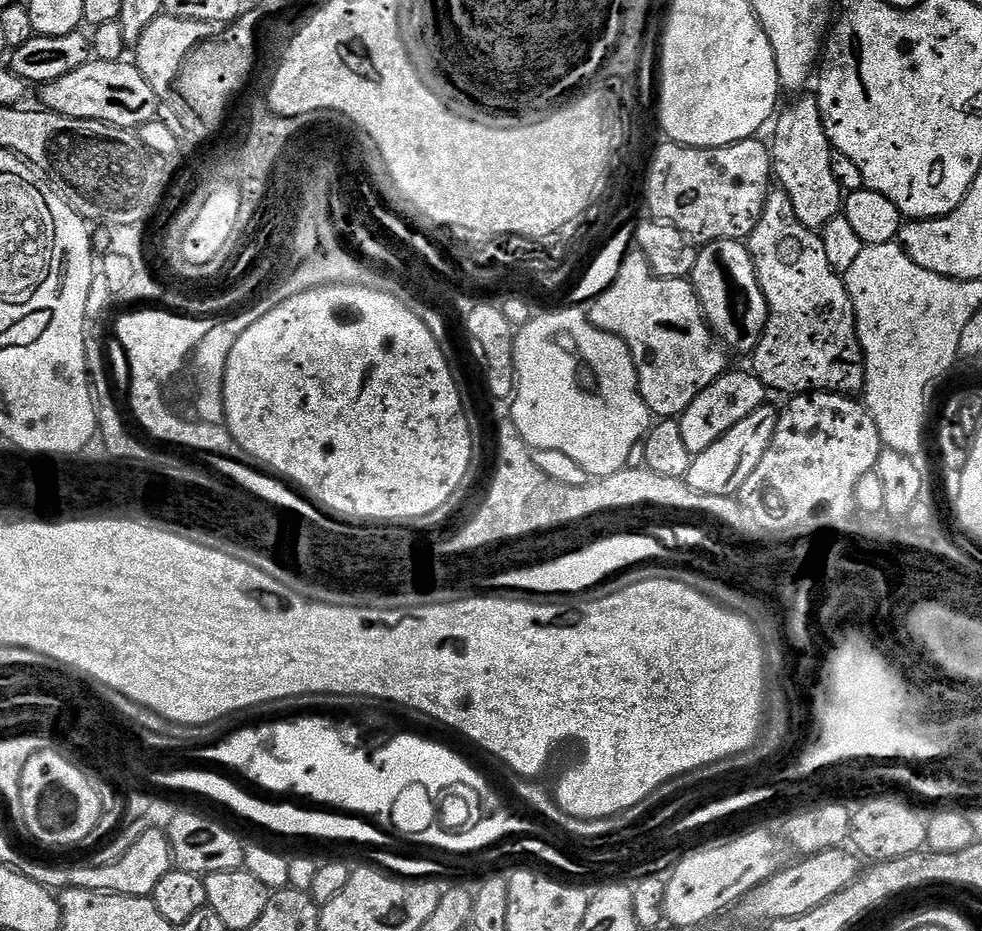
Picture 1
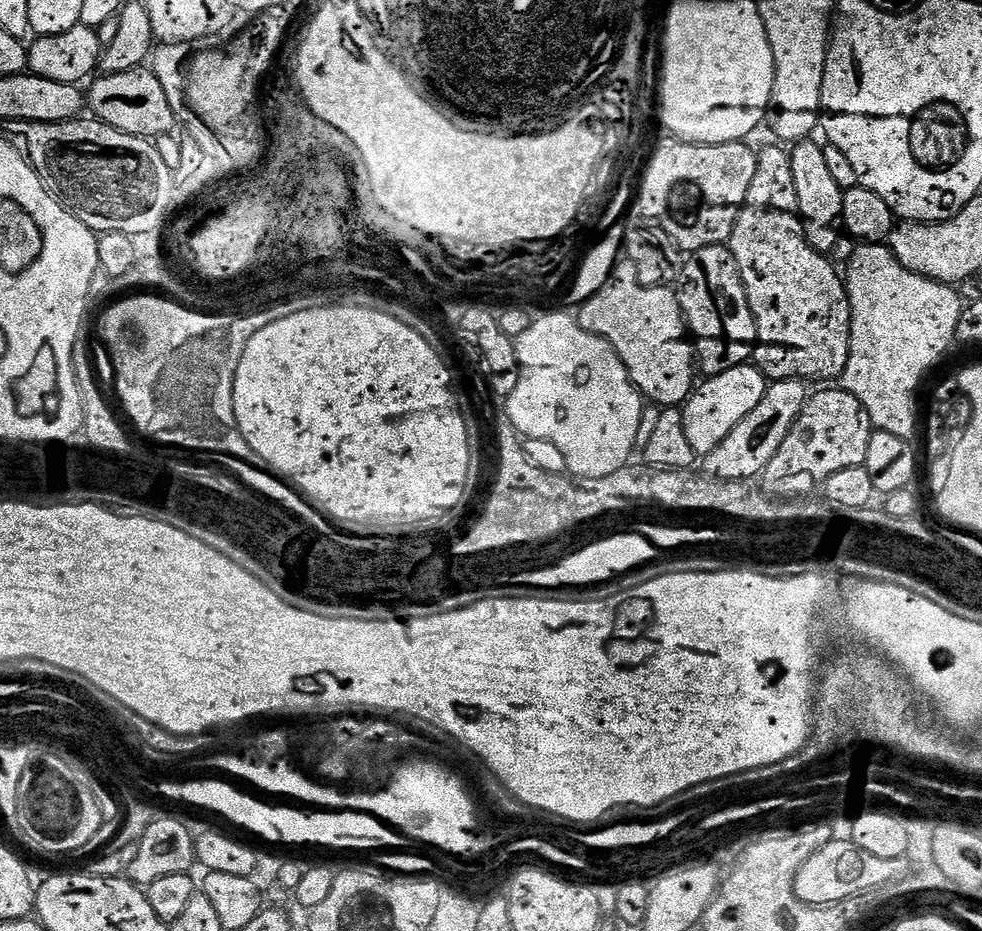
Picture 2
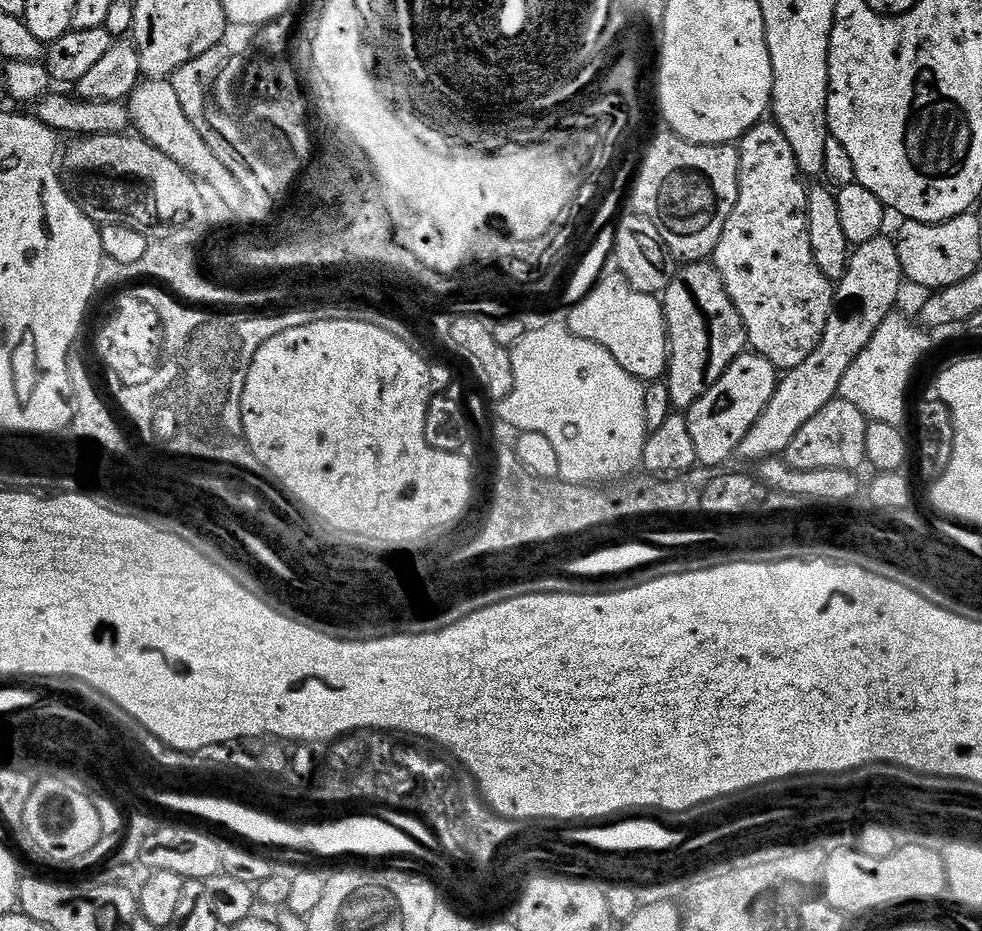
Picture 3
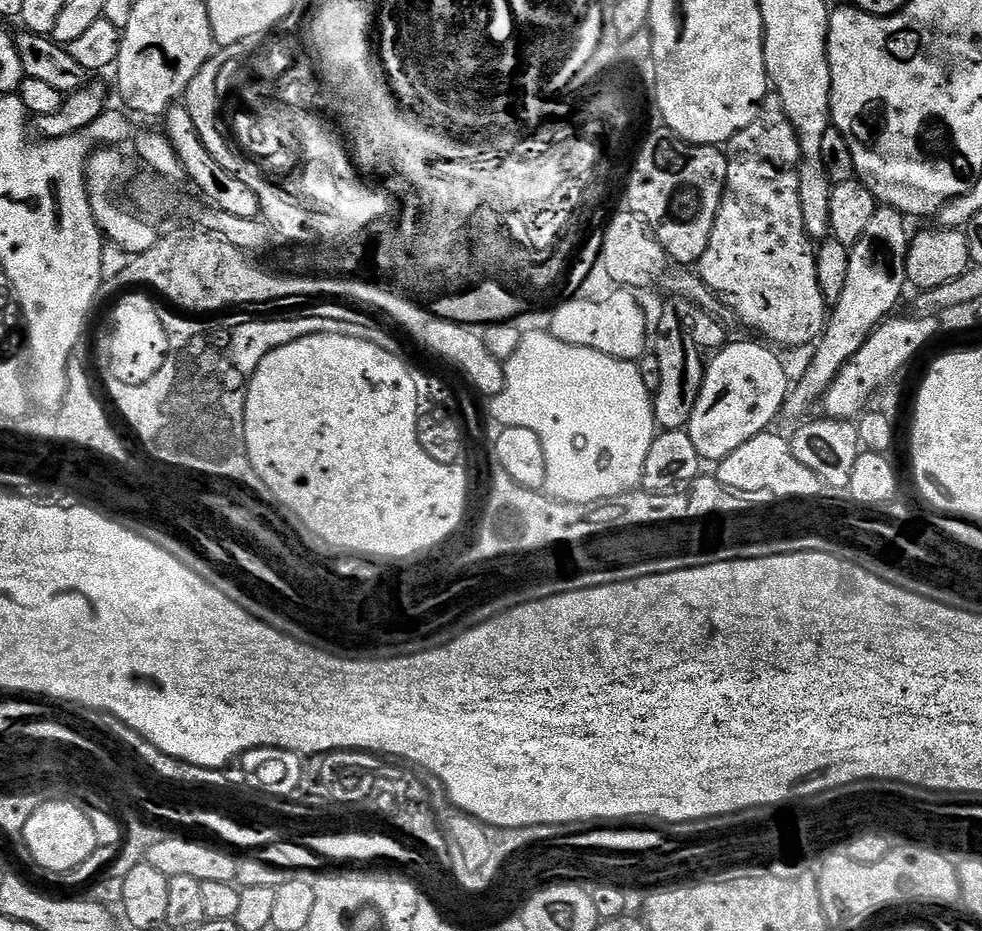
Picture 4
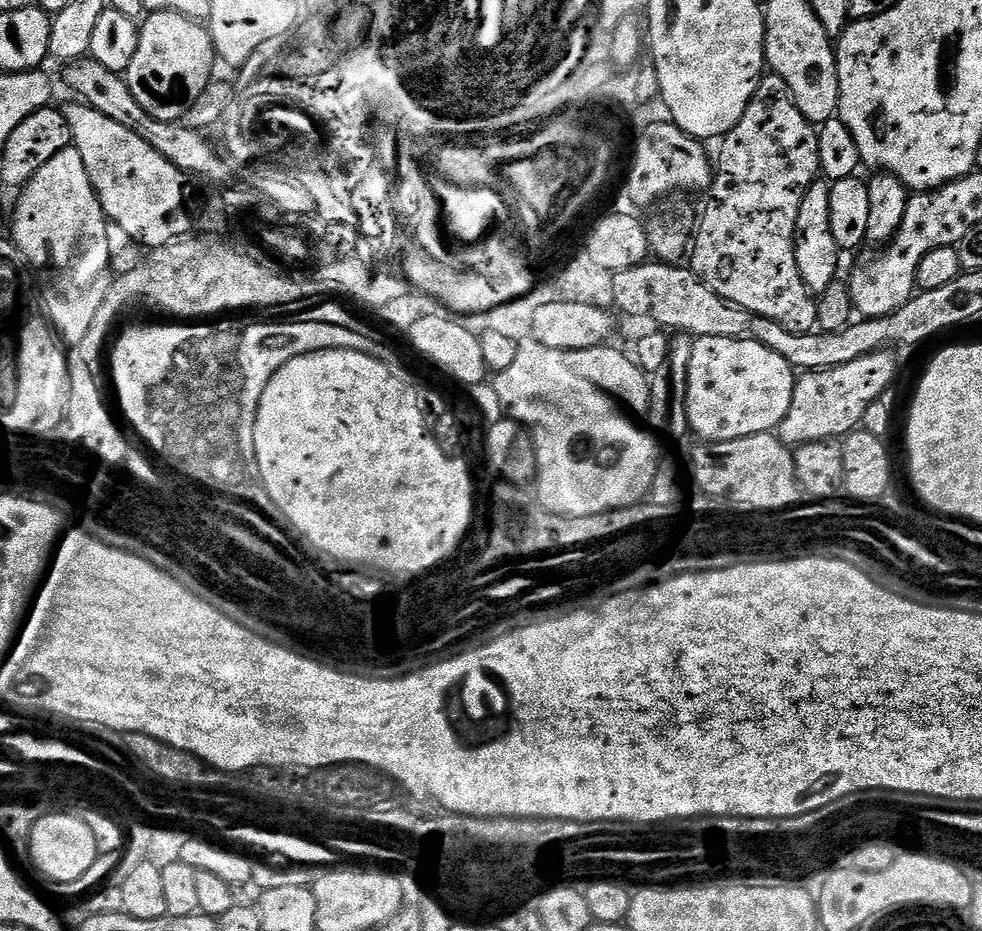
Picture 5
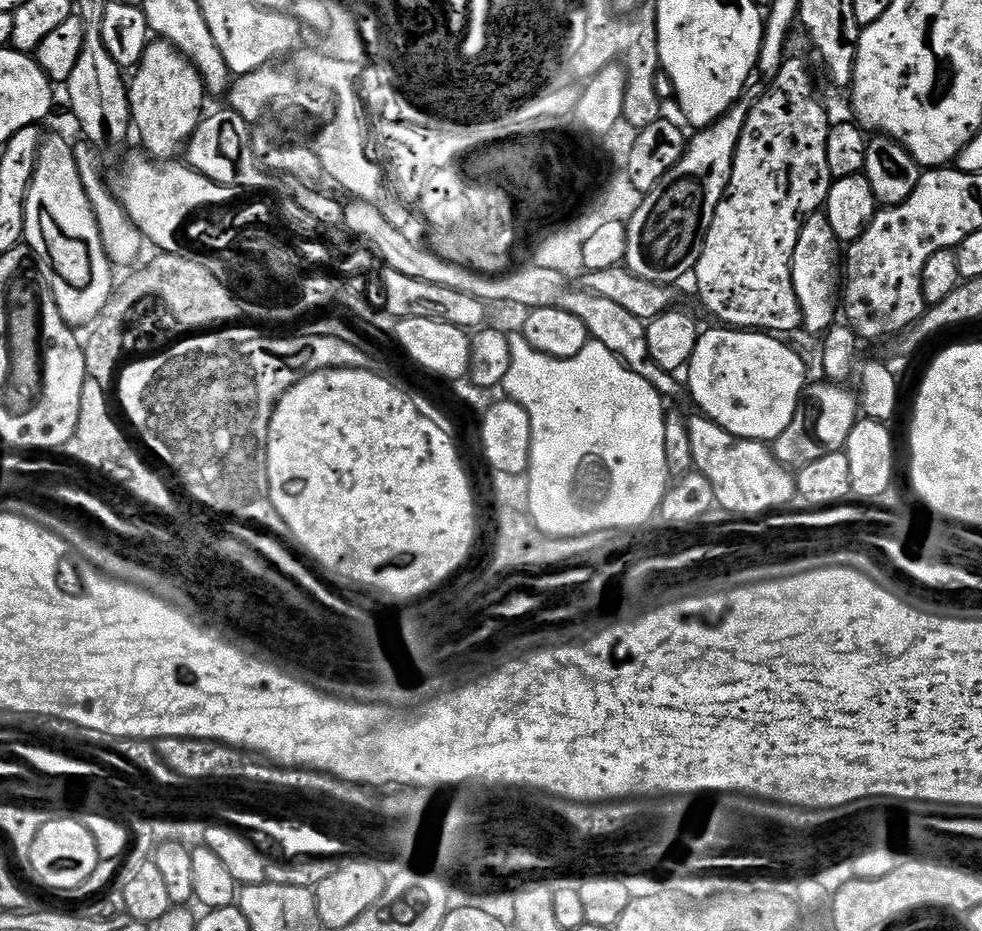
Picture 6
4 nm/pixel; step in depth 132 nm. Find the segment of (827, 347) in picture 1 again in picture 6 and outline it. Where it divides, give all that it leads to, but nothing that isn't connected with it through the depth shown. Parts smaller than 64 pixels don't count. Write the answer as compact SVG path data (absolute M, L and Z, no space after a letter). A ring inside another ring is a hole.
M785 59L778 78L746 118L730 182L694 269L696 292L719 323L769 334L800 332L804 319L794 294L792 255L805 216L823 209L832 185L826 162L830 119L816 101L816 84L800 60Z

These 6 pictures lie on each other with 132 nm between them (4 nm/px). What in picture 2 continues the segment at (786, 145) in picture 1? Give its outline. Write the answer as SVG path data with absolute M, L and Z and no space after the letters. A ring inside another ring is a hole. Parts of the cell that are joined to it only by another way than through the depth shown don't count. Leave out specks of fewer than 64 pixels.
M809 138L801 140L795 145L796 149L791 149L792 169L794 170L794 190L798 190L798 206L797 213L801 220L804 221L804 237L808 239L808 244L815 252L832 254L835 250L837 242L842 237L842 228L838 223L842 214L842 202L844 201L845 189L838 186L838 182L834 182L834 178L830 174L830 169L826 163L826 154L821 145L815 144L815 139Z

